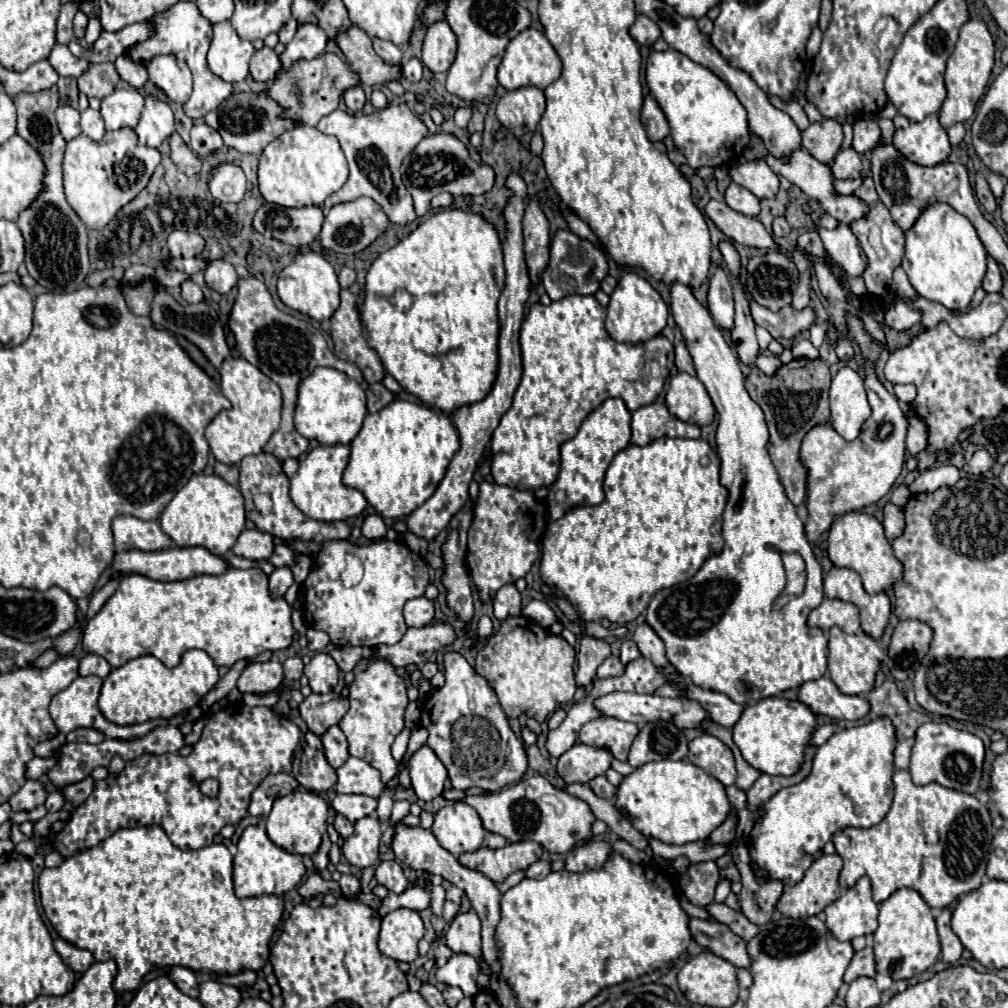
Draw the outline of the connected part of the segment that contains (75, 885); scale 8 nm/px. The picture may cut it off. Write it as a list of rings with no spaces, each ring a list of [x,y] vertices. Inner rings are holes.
[[[158,825],[136,827],[136,829],[118,829],[106,841],[102,841],[102,845],[98,845],[94,849],[88,849],[88,851],[82,851],[82,853],[76,853],[70,859],[64,859],[62,865],[56,867],[56,869],[44,869],[42,875],[40,875],[40,883],[38,883],[44,913],[46,913],[48,921],[52,923],[52,927],[56,929],[56,933],[64,941],[68,941],[68,943],[72,943],[80,949],[90,951],[96,961],[108,961],[108,959],[116,961],[116,965],[118,965],[118,975],[116,975],[116,981],[114,981],[116,991],[134,991],[136,987],[142,985],[144,975],[148,975],[152,971],[158,971],[158,969],[164,969],[164,967],[172,967],[172,965],[182,965],[182,967],[192,969],[194,973],[200,973],[200,975],[236,975],[236,973],[246,971],[246,969],[260,971],[268,961],[270,941],[272,941],[272,935],[274,935],[274,931],[276,931],[276,927],[282,919],[284,901],[276,895],[238,899],[234,895],[233,886],[233,857],[222,843],[202,847],[202,849],[196,849],[196,851],[190,851],[190,849],[182,851],[182,849],[178,849],[170,843],[168,835]]]

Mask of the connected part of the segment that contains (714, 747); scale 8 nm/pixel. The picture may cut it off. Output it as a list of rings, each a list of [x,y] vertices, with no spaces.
[[[702,733],[700,737],[690,741],[688,761],[704,769],[708,775],[716,777],[724,787],[734,785],[736,781],[736,765],[730,747],[726,747],[714,735]]]

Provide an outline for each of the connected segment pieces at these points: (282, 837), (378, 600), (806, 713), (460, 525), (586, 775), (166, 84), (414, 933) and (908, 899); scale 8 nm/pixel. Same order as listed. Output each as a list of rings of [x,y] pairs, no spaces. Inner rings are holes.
[[[298,787],[296,791],[278,797],[274,801],[274,807],[266,819],[266,833],[272,843],[276,843],[280,849],[294,853],[294,855],[314,855],[320,847],[322,835],[326,831],[326,819],[328,819],[328,805],[318,795],[304,787]]]
[[[376,539],[374,543],[366,547],[358,547],[358,559],[364,567],[362,587],[344,587],[342,583],[342,571],[344,571],[344,553],[352,551],[354,545],[348,541],[328,541],[322,545],[320,553],[314,555],[314,563],[320,567],[310,571],[308,579],[304,581],[306,587],[306,601],[304,601],[304,619],[308,627],[320,629],[328,633],[330,641],[336,647],[344,645],[360,645],[360,647],[376,647],[376,645],[394,645],[400,641],[400,637],[406,633],[406,623],[402,615],[402,607],[408,599],[422,597],[424,589],[428,585],[428,565],[422,557],[414,555],[404,543],[388,541],[388,539]]]
[[[766,697],[744,707],[740,719],[732,727],[732,739],[754,769],[768,775],[794,775],[804,761],[804,749],[814,729],[816,717],[804,703],[784,697]]]
[[[470,499],[452,519],[448,525],[448,537],[442,543],[442,559],[444,559],[444,573],[442,585],[446,587],[446,603],[448,607],[464,621],[470,623],[474,617],[474,601],[470,593],[470,577],[464,565],[466,557],[466,533],[472,523],[474,501]]]
[[[576,743],[558,759],[558,775],[570,783],[588,783],[592,777],[604,775],[610,769],[612,753],[608,749]]]
[[[172,55],[154,57],[148,65],[150,81],[178,105],[184,105],[192,93],[192,73],[188,65],[178,63]]]
[[[396,909],[382,919],[380,951],[396,961],[412,963],[418,957],[420,915],[414,909]]]
[[[898,889],[880,903],[878,929],[874,931],[874,959],[876,971],[890,975],[894,981],[910,979],[936,963],[940,955],[940,939],[936,937],[936,923],[931,908],[914,889]]]

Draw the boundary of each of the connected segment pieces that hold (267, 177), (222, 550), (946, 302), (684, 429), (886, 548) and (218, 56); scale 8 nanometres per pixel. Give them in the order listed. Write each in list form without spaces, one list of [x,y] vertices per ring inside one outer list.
[[[298,125],[290,131],[284,131],[278,139],[264,147],[258,161],[258,189],[262,197],[268,203],[282,207],[320,207],[328,195],[346,183],[346,177],[348,163],[338,139],[308,125]]]
[[[192,475],[192,479],[174,495],[160,515],[162,531],[178,547],[206,547],[214,555],[226,555],[236,537],[244,531],[244,497],[218,475]]]
[[[930,205],[906,233],[906,255],[902,267],[912,287],[928,301],[942,303],[948,309],[966,309],[974,291],[982,285],[988,251],[982,245],[974,225],[950,205]]]
[[[652,403],[636,409],[632,413],[632,443],[648,445],[660,437],[688,437],[698,439],[700,427],[694,423],[684,423],[670,415],[664,403]]]
[[[862,511],[840,515],[828,531],[828,555],[836,567],[854,569],[864,583],[868,593],[886,593],[902,579],[902,563],[896,559],[880,521]]]
[[[222,21],[214,25],[214,37],[208,49],[208,69],[228,83],[236,83],[246,79],[248,61],[254,55],[254,47],[250,41],[238,37],[230,21]]]

